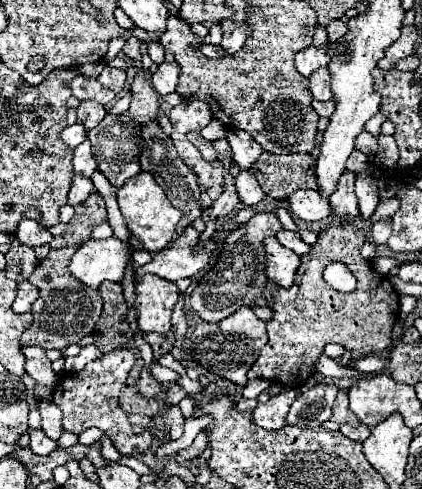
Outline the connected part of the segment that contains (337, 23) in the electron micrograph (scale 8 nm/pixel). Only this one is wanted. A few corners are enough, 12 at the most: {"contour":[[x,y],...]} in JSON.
{"contour":[[331,20],[327,26],[329,42],[339,40],[347,32],[343,20]]}

